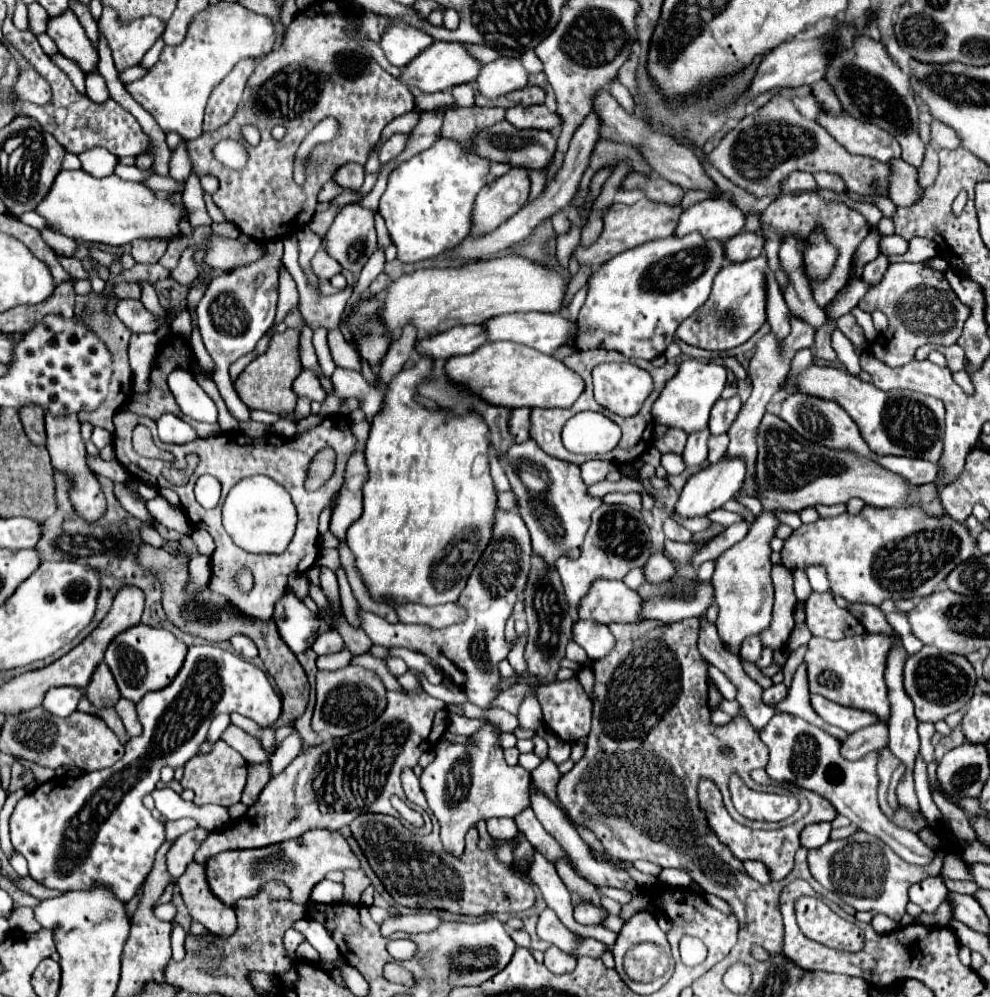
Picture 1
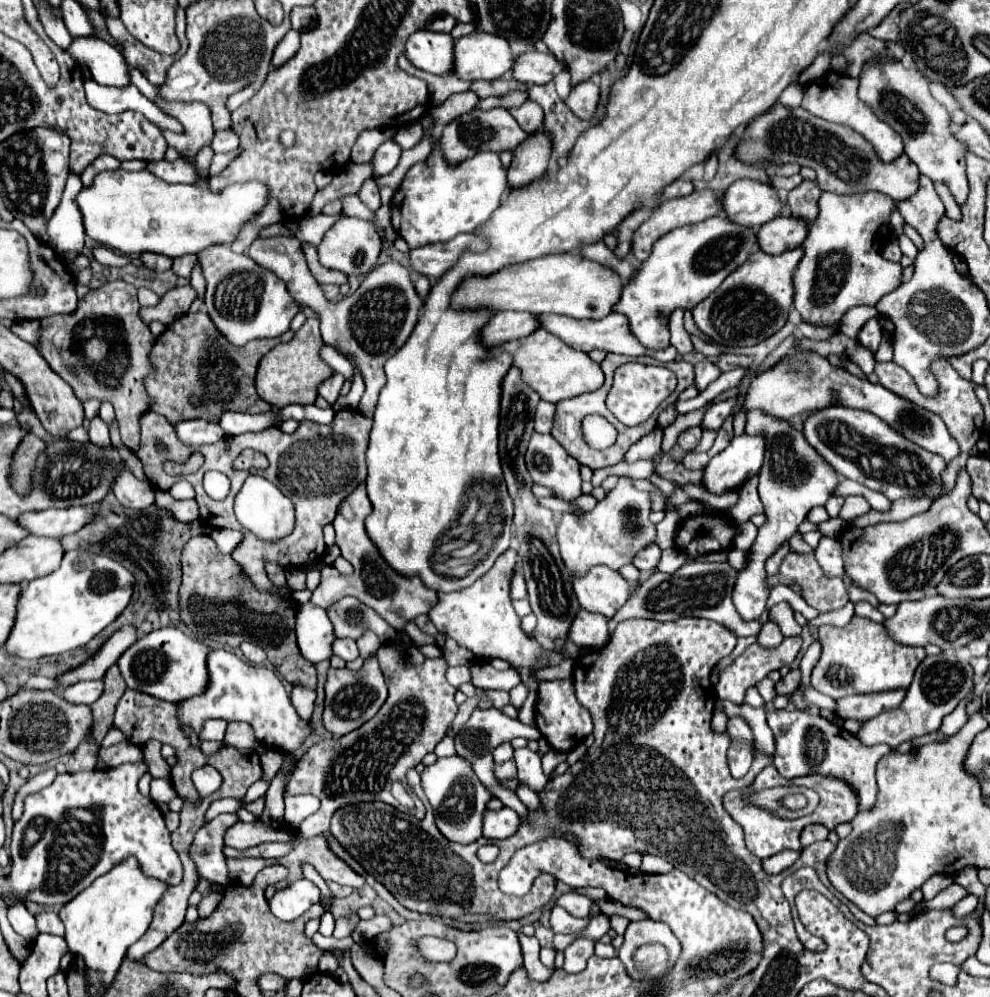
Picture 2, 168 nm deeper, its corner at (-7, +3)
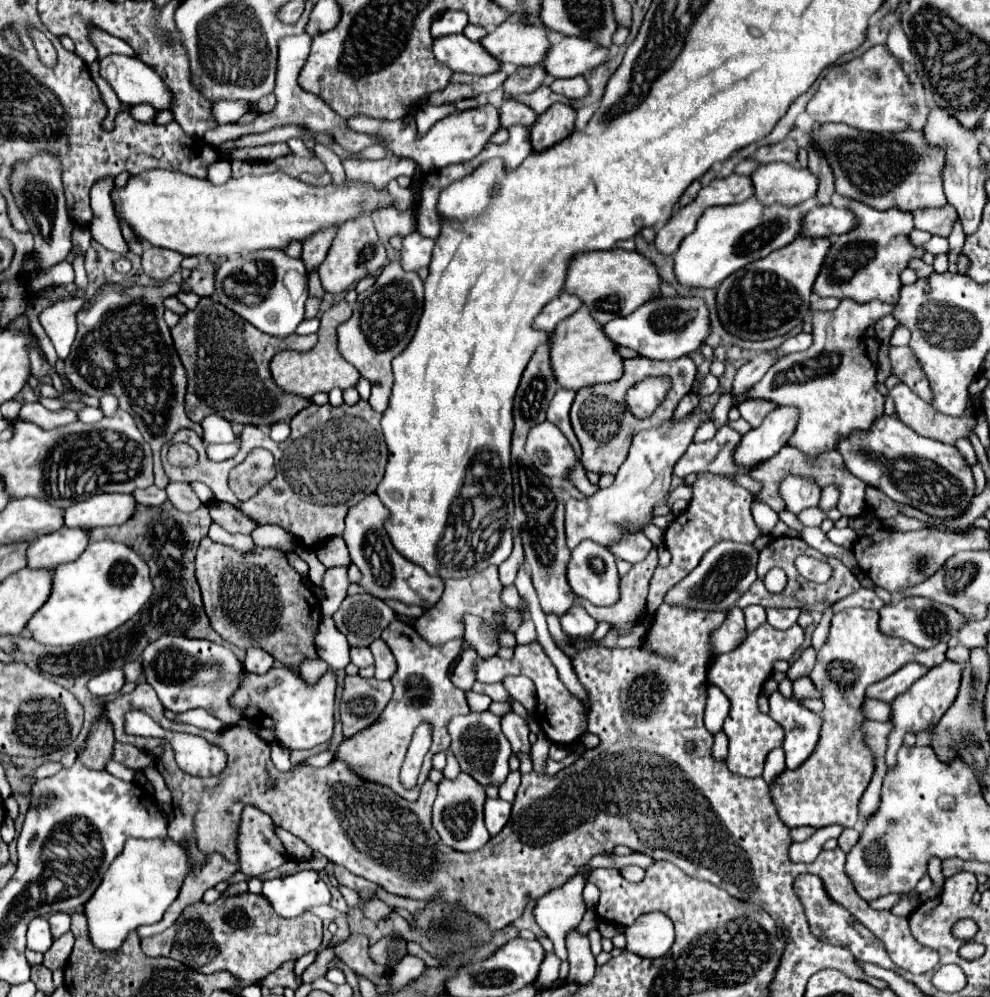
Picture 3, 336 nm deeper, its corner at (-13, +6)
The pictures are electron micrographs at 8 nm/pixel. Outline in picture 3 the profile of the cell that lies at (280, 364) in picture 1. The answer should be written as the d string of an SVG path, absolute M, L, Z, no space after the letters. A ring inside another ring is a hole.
M346 300L336 302L328 312L324 312L324 316L320 320L318 344L316 344L316 348L312 348L312 352L304 352L304 354L280 352L280 354L276 354L272 360L272 376L274 376L276 384L280 384L280 388L286 392L296 392L298 396L304 396L304 398L312 398L316 392L330 392L332 388L346 390L346 388L356 386L360 380L360 372L340 356L338 336L336 336L336 328L342 322L346 322L350 316L352 316L352 308L348 306L348 302Z

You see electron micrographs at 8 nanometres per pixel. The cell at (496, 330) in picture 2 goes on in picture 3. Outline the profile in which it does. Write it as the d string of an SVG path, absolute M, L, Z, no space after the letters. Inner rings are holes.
M562 292L556 300L544 306L544 310L536 316L536 328L542 328L546 332L552 332L558 322L572 316L584 302L578 296L572 296L570 292Z

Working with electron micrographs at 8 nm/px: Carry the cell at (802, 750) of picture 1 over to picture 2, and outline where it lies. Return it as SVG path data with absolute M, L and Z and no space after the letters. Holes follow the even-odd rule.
M768 707L768 725L774 733L776 753L774 767L784 779L796 779L804 775L826 775L846 781L858 797L860 811L870 811L878 801L878 785L874 777L874 769L878 759L888 755L892 749L888 745L866 747L858 743L856 735L848 733L840 725L824 719L808 715L800 709L782 709L776 711Z

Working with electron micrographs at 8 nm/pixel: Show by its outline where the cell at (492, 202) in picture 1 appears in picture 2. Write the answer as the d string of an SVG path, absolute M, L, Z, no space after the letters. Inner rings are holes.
M534 133L528 143L522 143L522 147L514 149L512 165L508 167L508 189L518 189L530 185L534 179L540 179L548 167L550 161L550 143L546 143L546 133Z

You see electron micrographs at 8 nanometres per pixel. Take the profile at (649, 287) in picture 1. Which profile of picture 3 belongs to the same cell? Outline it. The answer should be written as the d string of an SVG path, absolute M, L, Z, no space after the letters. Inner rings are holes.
M750 198L742 204L708 208L708 212L704 212L704 216L698 220L696 230L684 238L678 252L674 254L678 282L684 286L714 288L746 264L794 242L802 232L804 216L806 212L800 204L764 206L756 198Z

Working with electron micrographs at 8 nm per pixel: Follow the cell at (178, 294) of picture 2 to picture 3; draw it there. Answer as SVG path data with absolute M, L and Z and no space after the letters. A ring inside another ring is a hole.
M206 260L206 262L200 262L200 266L192 270L190 280L182 282L182 286L186 290L196 292L198 296L212 296L214 294L214 276L216 276L214 262Z

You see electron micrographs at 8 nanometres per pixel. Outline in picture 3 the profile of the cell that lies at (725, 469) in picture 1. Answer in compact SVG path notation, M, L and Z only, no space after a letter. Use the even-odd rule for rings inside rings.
M796 406L774 408L758 428L742 436L740 448L736 450L736 460L744 466L754 466L778 454L796 430L798 414L800 412Z

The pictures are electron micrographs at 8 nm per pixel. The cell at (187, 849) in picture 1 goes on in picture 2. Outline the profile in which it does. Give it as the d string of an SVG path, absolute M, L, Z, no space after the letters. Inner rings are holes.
M224 813L206 823L194 837L190 845L190 859L196 865L196 871L202 879L212 883L220 883L224 887L230 885L226 871L226 857L222 855L224 833L230 825L234 825L238 817L234 813Z

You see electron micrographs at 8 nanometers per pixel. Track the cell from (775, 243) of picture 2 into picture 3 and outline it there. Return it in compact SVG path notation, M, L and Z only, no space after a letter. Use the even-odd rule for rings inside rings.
M832 204L816 206L816 208L808 210L802 236L830 238L830 236L840 236L840 234L852 232L856 226L858 226L858 220L848 208L836 208Z

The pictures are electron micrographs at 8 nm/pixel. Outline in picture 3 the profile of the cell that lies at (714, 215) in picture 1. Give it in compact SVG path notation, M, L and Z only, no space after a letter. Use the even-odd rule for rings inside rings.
M772 162L760 166L752 174L756 186L756 198L762 204L802 204L816 196L818 178L800 166L790 166L786 162Z

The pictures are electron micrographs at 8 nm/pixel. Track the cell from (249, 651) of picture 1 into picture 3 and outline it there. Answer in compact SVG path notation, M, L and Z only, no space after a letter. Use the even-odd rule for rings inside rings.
M250 648L244 660L244 668L254 674L266 674L272 668L272 664L274 664L274 658L260 648Z

